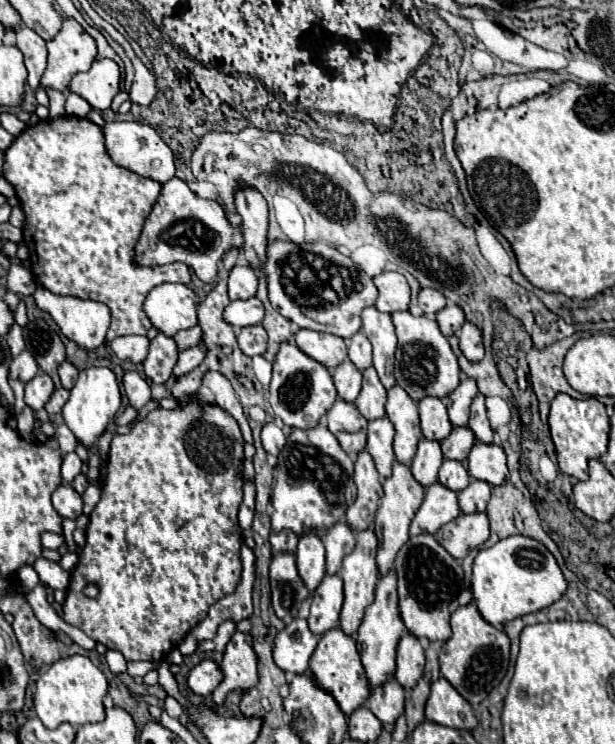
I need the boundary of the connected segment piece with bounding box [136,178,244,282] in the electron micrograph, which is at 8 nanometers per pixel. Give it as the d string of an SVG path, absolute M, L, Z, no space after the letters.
M172 178L162 186L150 216L144 222L142 236L136 244L136 262L142 266L182 262L190 266L202 282L214 282L216 262L226 250L240 248L242 244L242 232L226 220L226 214L216 200L204 200L196 196L186 182Z

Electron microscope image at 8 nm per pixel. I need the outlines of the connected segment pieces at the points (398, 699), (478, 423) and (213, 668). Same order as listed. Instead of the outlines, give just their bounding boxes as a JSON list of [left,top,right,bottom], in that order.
[[368,680,404,726],[468,394,492,444],[188,660,222,696]]

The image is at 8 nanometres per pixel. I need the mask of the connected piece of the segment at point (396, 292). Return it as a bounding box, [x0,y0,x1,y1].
[374,272,410,314]

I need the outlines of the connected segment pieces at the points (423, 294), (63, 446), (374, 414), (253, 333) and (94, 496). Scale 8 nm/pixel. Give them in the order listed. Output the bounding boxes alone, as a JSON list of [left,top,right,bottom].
[[418,288,446,314],[54,422,76,456],[354,368,386,420],[238,326,268,356],[82,484,101,516]]

